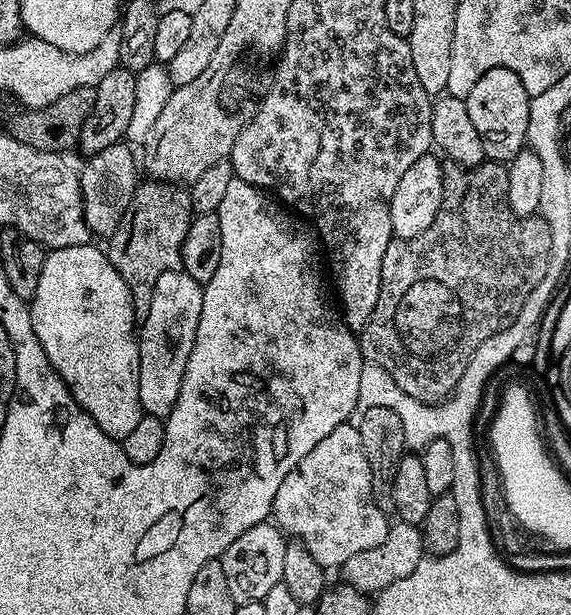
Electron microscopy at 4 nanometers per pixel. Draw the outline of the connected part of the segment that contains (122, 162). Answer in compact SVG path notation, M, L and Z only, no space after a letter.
M121 140L110 144L110 148L102 148L102 152L91 155L88 162L79 171L80 191L82 192L82 208L84 219L93 235L111 236L118 228L126 208L130 208L130 200L138 185L138 158L132 155L133 147Z

